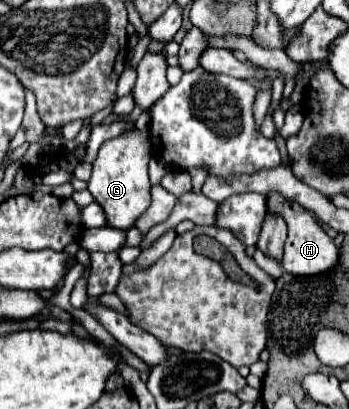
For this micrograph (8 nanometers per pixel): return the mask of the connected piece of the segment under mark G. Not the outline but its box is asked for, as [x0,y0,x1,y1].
[88,130,152,230]

